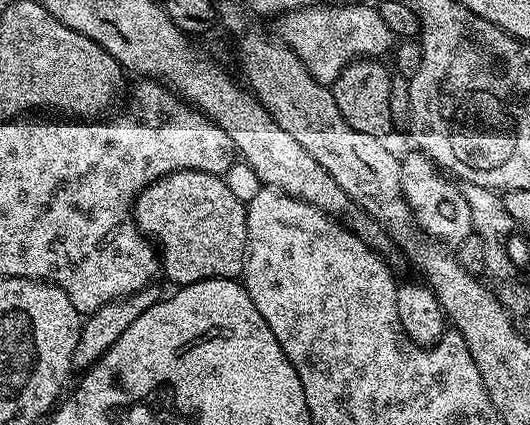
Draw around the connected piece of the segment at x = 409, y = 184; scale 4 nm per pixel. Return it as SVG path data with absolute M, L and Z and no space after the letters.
M412 151L402 158L401 187L415 216L415 223L426 236L448 247L458 247L473 232L473 218L462 188L425 153Z

